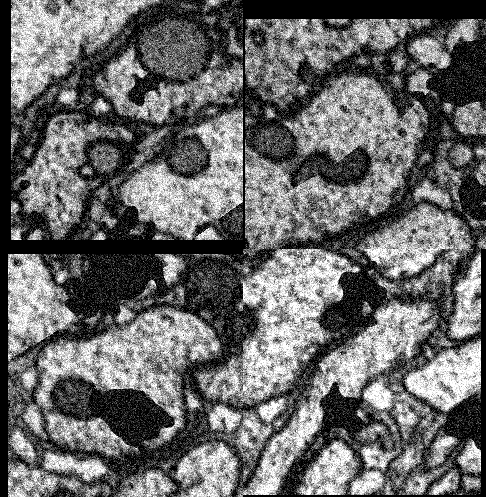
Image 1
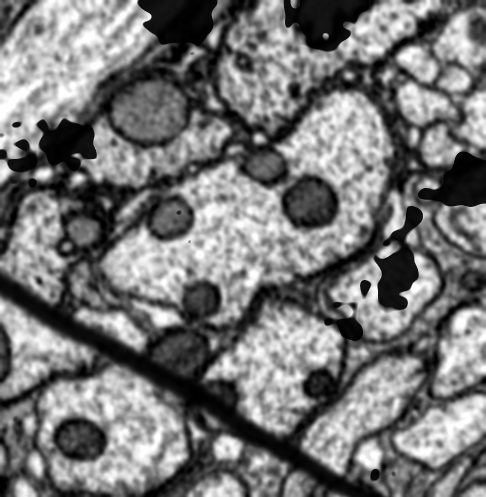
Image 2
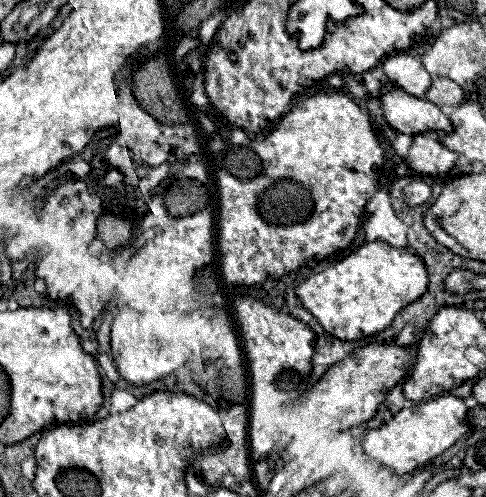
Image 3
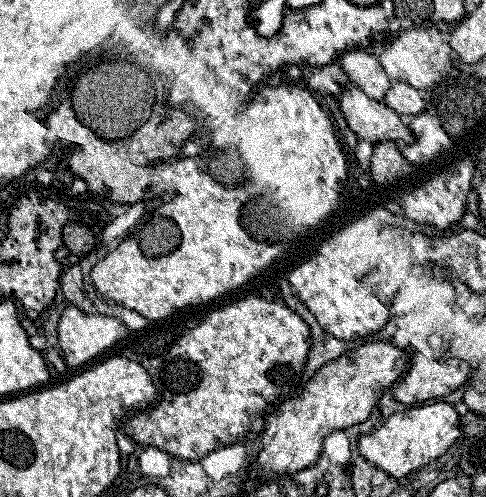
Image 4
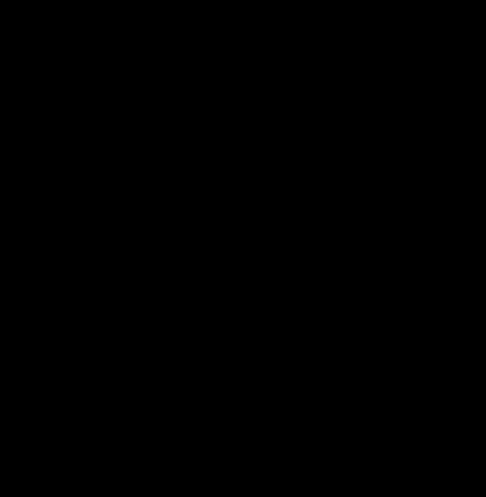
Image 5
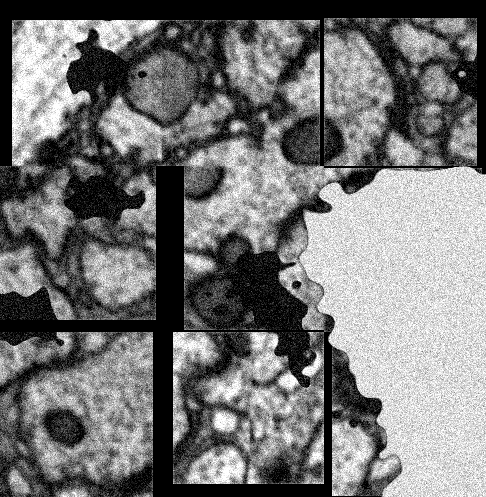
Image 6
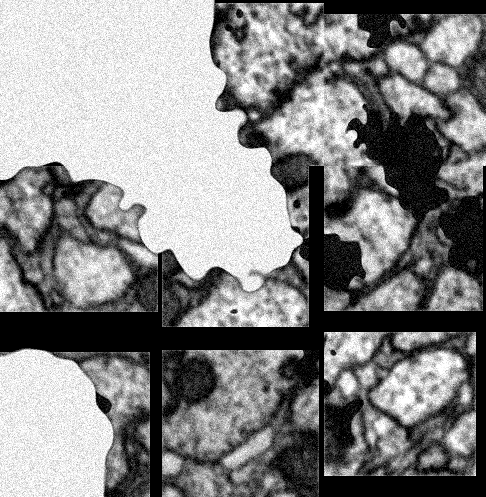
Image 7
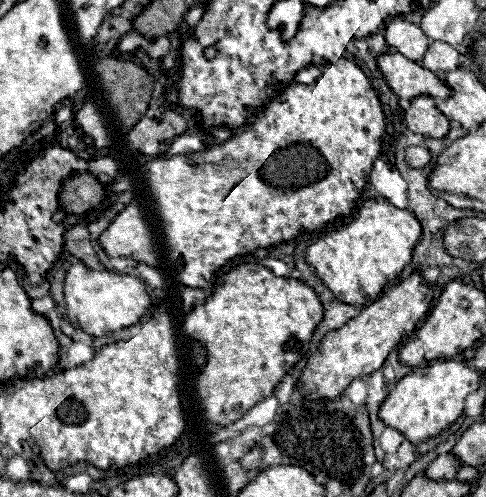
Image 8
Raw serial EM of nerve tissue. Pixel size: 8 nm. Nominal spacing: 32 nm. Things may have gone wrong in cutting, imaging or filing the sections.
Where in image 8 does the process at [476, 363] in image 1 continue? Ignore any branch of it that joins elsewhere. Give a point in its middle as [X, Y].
[427, 403]

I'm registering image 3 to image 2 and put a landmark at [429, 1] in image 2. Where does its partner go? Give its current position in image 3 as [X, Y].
[423, 13]

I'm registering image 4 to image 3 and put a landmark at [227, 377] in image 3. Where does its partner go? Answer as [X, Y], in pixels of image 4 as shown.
[169, 368]

